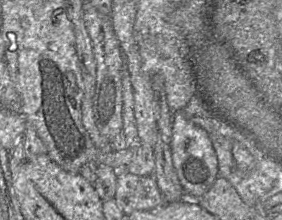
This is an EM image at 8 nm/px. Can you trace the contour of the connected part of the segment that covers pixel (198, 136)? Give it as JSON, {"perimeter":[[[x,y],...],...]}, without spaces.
{"perimeter":[[[178,111],[173,113],[173,124],[172,124],[172,135],[169,141],[169,145],[171,148],[171,152],[172,152],[172,162],[173,162],[173,166],[175,168],[175,171],[177,173],[178,179],[180,181],[180,184],[183,188],[183,190],[185,191],[185,193],[187,195],[190,195],[191,197],[196,198],[196,202],[199,204],[199,199],[212,187],[212,185],[214,184],[214,182],[216,181],[216,179],[219,177],[218,176],[218,159],[216,156],[216,153],[214,151],[212,142],[208,136],[208,134],[205,132],[204,129],[200,128],[199,126],[191,123],[190,121],[188,121],[186,119],[186,117],[184,116],[183,111]]]}

